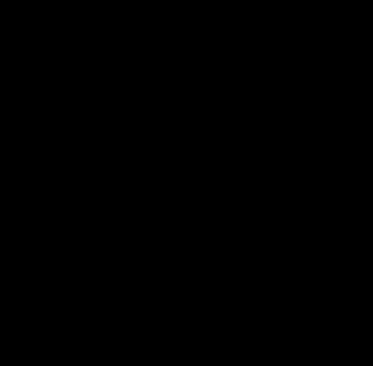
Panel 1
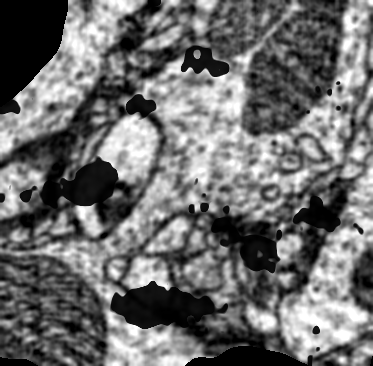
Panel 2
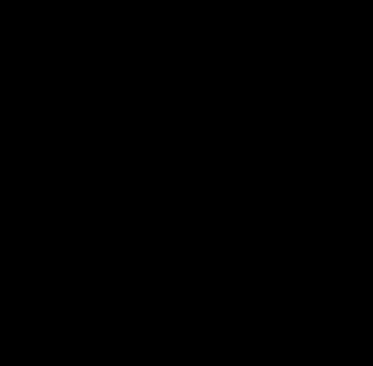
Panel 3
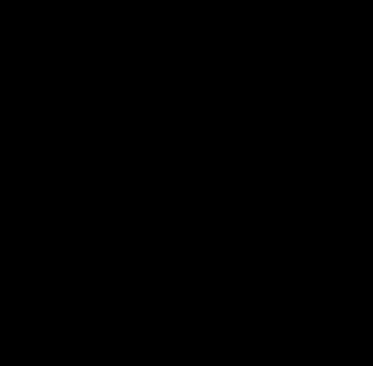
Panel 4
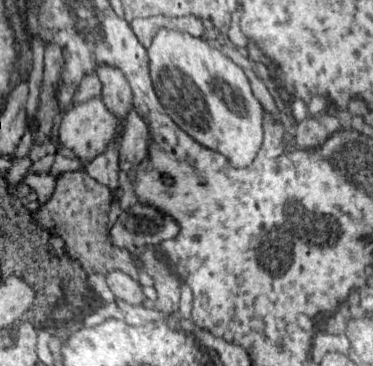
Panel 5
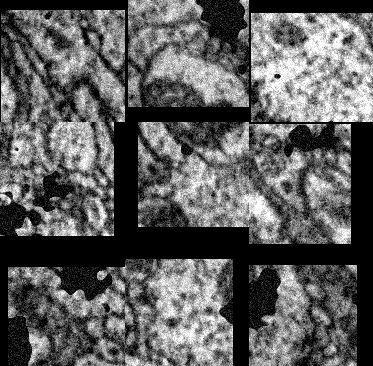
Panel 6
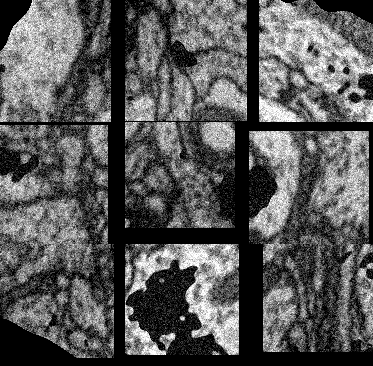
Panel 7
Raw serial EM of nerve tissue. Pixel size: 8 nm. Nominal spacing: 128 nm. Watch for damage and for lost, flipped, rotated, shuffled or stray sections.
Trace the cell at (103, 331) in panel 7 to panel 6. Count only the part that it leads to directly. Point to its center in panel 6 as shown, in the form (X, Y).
(122, 330)

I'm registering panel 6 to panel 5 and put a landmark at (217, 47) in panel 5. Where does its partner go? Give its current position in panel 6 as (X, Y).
(214, 60)

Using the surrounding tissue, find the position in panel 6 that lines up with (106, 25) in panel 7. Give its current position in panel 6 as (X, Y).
(45, 78)

